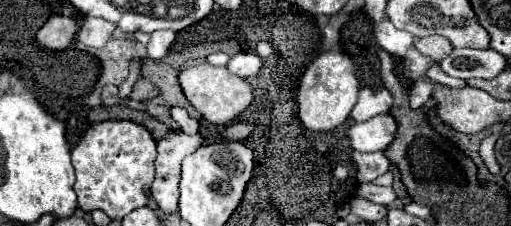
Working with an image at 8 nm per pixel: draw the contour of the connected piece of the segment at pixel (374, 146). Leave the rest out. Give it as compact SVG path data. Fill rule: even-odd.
M378 114L366 122L354 122L348 128L348 140L354 150L378 152L386 150L396 136L396 120L390 114Z

